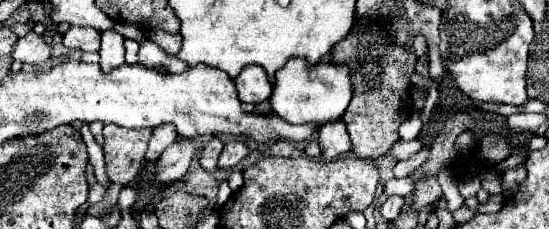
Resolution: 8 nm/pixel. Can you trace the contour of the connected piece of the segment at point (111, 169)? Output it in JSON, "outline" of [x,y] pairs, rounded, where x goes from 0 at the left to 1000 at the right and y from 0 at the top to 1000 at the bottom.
{"outline":[[[211,541],[189,550],[189,699],[200,795],[233,812],[255,751],[277,559],[240,568]]]}

